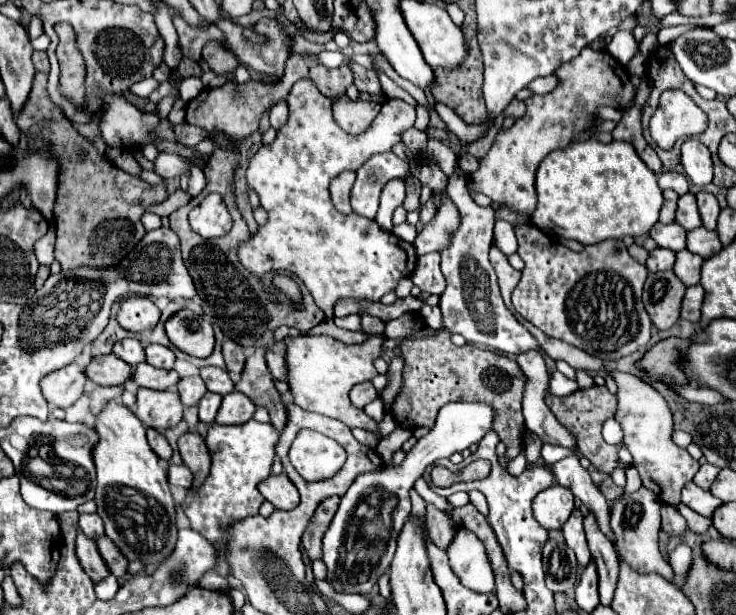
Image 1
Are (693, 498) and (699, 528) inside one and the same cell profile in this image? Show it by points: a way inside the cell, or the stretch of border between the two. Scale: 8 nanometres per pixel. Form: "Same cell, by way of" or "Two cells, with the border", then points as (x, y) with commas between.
Two cells, with the border (681, 503), (688, 506), (688, 508), (691, 508), (694, 512), (697, 512), (698, 514), (705, 516), (706, 518), (711, 518)

